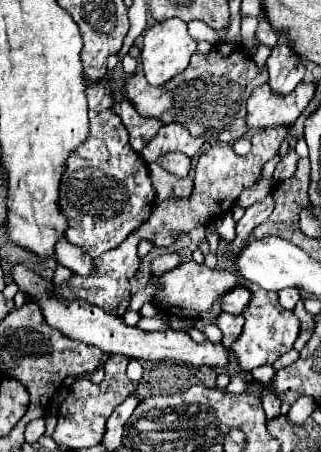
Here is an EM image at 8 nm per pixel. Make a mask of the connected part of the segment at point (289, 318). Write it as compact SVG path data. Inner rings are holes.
M246 282L246 288L250 290L252 298L248 302L248 308L244 308L242 312L246 324L240 338L232 344L232 352L236 354L242 370L254 370L258 366L274 364L274 360L292 350L300 334L300 320L294 316L292 310L286 310L278 304L278 292L260 290L260 286L254 286L252 282Z

